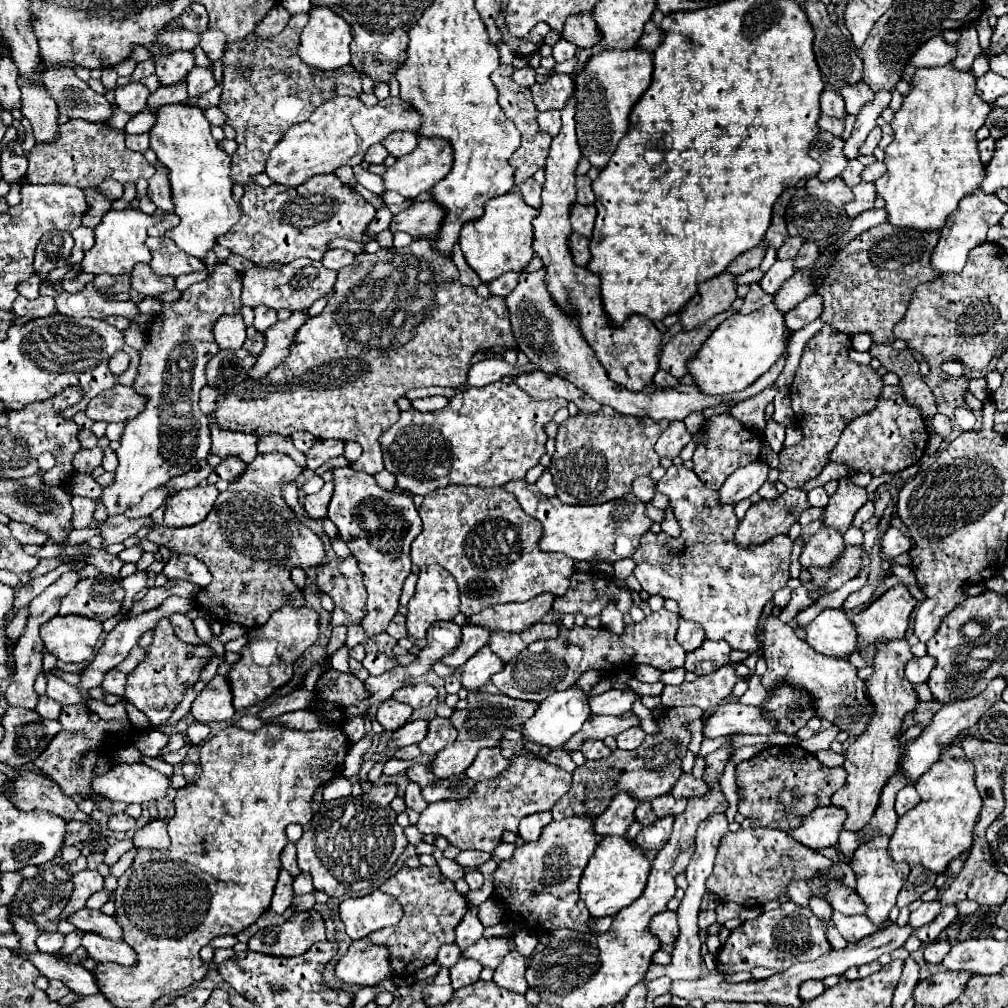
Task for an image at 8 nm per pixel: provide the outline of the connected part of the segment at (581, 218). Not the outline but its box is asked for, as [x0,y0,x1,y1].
[570,205,596,239]

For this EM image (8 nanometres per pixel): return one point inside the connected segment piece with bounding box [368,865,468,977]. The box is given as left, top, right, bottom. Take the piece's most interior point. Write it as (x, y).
(432, 907)

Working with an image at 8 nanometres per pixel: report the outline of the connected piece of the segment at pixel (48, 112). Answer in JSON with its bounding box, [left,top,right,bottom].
[20,81,58,143]

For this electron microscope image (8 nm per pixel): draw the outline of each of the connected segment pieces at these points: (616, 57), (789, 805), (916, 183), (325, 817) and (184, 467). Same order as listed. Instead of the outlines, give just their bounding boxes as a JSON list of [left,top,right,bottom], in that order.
[[574,45,652,167],[736,745,846,833],[874,63,992,231],[296,781,408,897],[102,263,240,515]]

